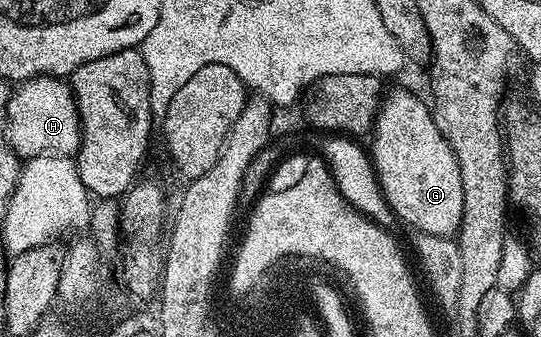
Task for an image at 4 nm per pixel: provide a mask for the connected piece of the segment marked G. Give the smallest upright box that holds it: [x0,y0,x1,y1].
[371,90,463,237]

